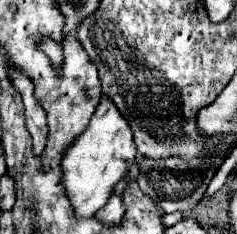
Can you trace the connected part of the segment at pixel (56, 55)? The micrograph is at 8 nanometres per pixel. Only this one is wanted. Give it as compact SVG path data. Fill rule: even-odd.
M43 40L41 44L41 50L51 58L51 64L57 68L57 66L61 66L61 62L63 62L63 48L61 48L61 44L57 44L55 40Z

